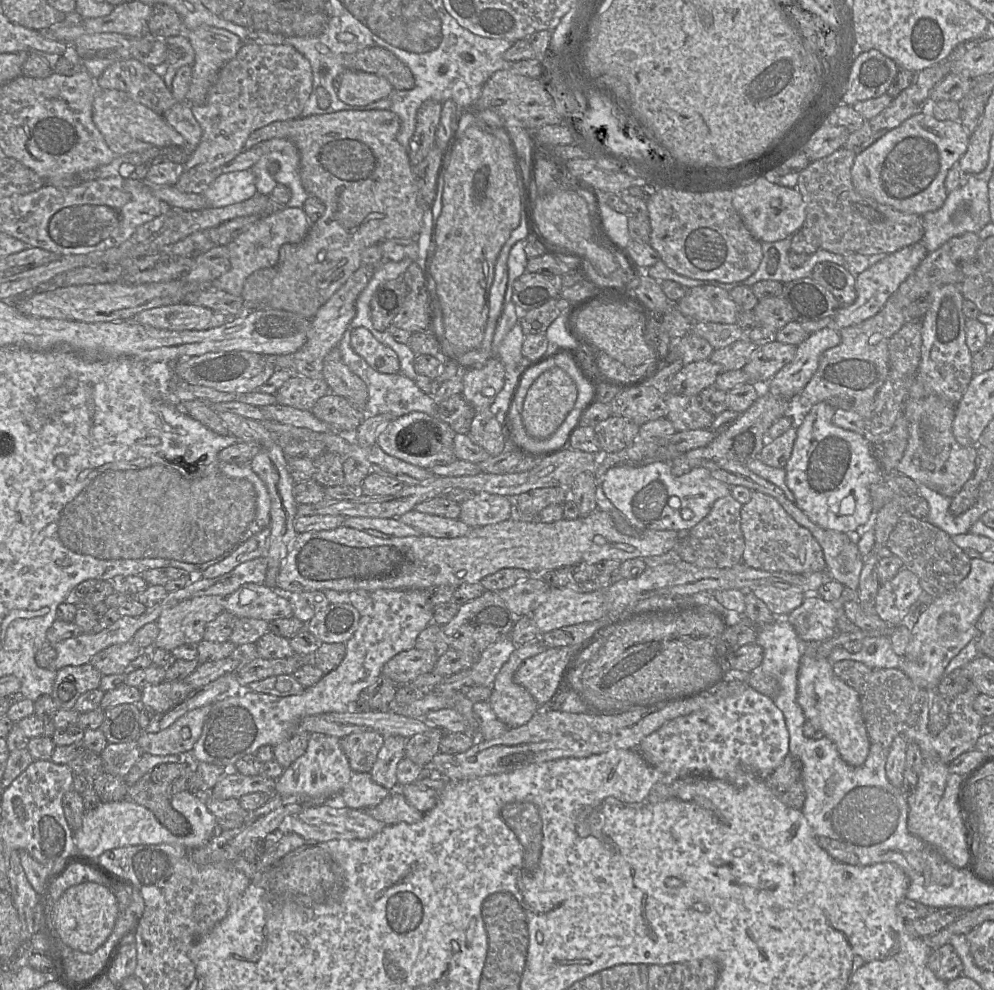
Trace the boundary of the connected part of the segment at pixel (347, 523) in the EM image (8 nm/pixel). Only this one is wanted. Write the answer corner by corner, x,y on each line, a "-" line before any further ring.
346,517
342,526
383,539
422,535
418,529
402,523
398,518

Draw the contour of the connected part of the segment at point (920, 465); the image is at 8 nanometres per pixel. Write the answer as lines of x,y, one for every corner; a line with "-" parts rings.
914,380
902,411
908,421
908,444
895,472
952,499
973,475
977,456
976,447
960,445
953,435
955,410
940,397
927,394
922,383

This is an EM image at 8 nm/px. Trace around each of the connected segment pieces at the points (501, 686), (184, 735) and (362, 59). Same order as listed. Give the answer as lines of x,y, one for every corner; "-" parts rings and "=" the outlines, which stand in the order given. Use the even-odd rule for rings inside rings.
539,640
517,647
496,676
488,702
498,719
508,728
526,724
540,709
532,695
515,683
513,677
526,659
545,648
=
213,703
191,710
157,733
141,732
136,741
143,753
166,756
191,751
201,736
=
366,47
343,58
346,69
373,73
386,78
396,90
409,90
415,85
411,70
389,50

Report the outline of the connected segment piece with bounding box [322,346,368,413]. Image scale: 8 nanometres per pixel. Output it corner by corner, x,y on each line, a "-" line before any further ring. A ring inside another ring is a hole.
338,346
325,356
322,373
331,393
345,398
356,409
365,413
367,386
344,364

